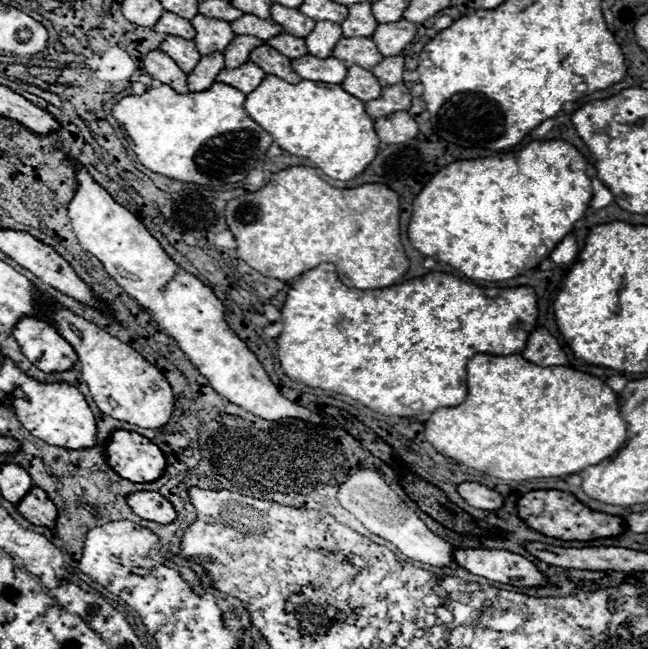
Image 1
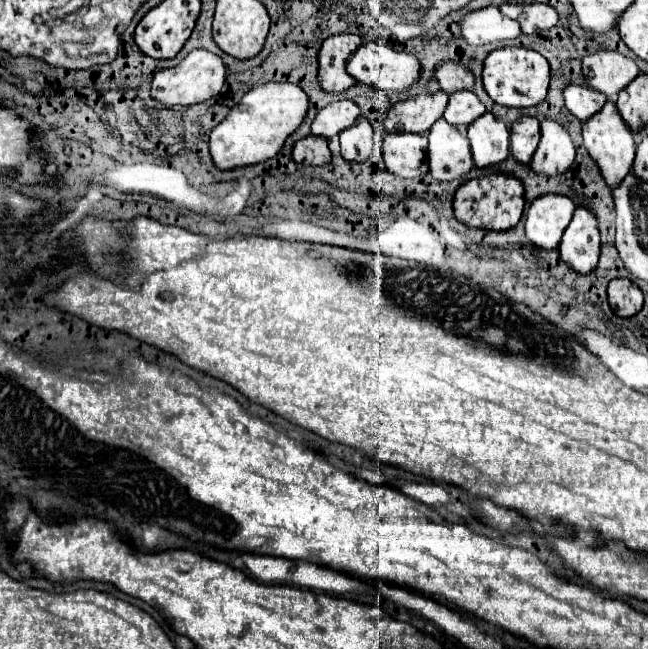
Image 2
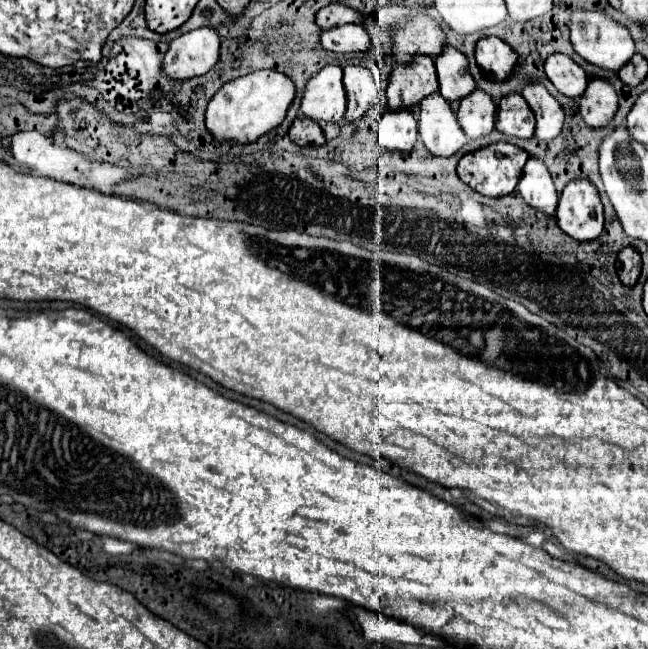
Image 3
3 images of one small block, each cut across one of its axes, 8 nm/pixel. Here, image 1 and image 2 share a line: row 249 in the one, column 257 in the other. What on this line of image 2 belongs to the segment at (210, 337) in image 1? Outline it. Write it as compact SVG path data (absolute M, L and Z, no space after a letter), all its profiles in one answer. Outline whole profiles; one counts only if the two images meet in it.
M264 82L248 90L228 116L210 132L210 154L220 170L250 166L274 158L284 140L302 124L308 112L308 96L292 82Z

